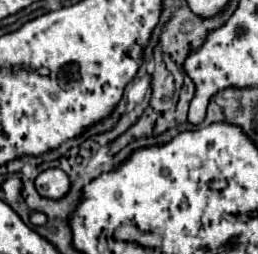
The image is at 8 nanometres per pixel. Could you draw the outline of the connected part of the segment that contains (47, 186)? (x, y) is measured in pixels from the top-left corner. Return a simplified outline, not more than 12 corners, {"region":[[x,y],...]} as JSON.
{"region":[[45,169],[35,179],[41,197],[57,199],[69,191],[61,169]]}

